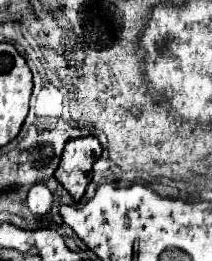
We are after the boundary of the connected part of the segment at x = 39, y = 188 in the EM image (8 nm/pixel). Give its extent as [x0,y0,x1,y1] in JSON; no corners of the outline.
[27,184,53,216]

